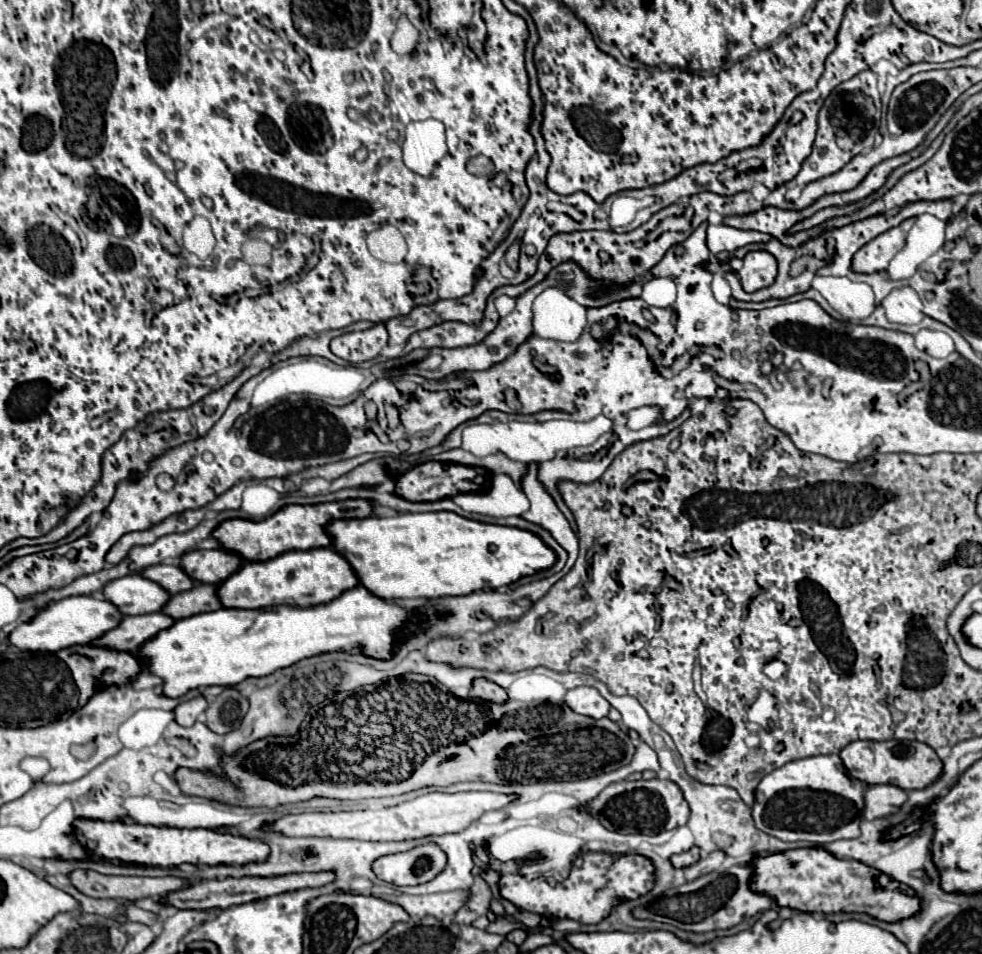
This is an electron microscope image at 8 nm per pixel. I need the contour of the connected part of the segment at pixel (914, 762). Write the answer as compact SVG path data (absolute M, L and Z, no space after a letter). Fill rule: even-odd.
M855 740L847 744L839 752L843 766L847 772L865 784L893 784L903 790L911 788L925 788L941 774L941 760L935 754L935 750L923 742L911 742L911 740L887 740L887 742L875 742L875 740Z

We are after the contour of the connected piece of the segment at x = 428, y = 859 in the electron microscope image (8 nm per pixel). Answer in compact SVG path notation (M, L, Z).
M435 842L419 844L413 850L387 854L373 862L373 872L379 880L401 886L419 886L431 882L447 866L447 854Z

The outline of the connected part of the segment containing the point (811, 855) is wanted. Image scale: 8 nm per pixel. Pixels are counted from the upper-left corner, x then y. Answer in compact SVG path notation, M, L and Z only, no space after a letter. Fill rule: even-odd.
M797 848L767 856L753 856L749 864L755 868L749 888L753 892L767 894L781 908L785 906L809 914L865 912L885 922L897 922L919 912L919 896L915 890L861 862L839 860L823 848Z

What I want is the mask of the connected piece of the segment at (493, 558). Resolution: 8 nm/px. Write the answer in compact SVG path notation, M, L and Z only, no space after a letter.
M425 512L425 514L399 514L395 518L355 518L355 522L331 522L331 534L335 534L335 550L343 554L353 570L359 574L359 582L373 594L387 600L399 598L443 598L465 596L485 588L501 588L517 582L523 576L533 576L541 570L549 570L557 562L557 554L537 534L513 526L485 524L463 518L455 512Z

